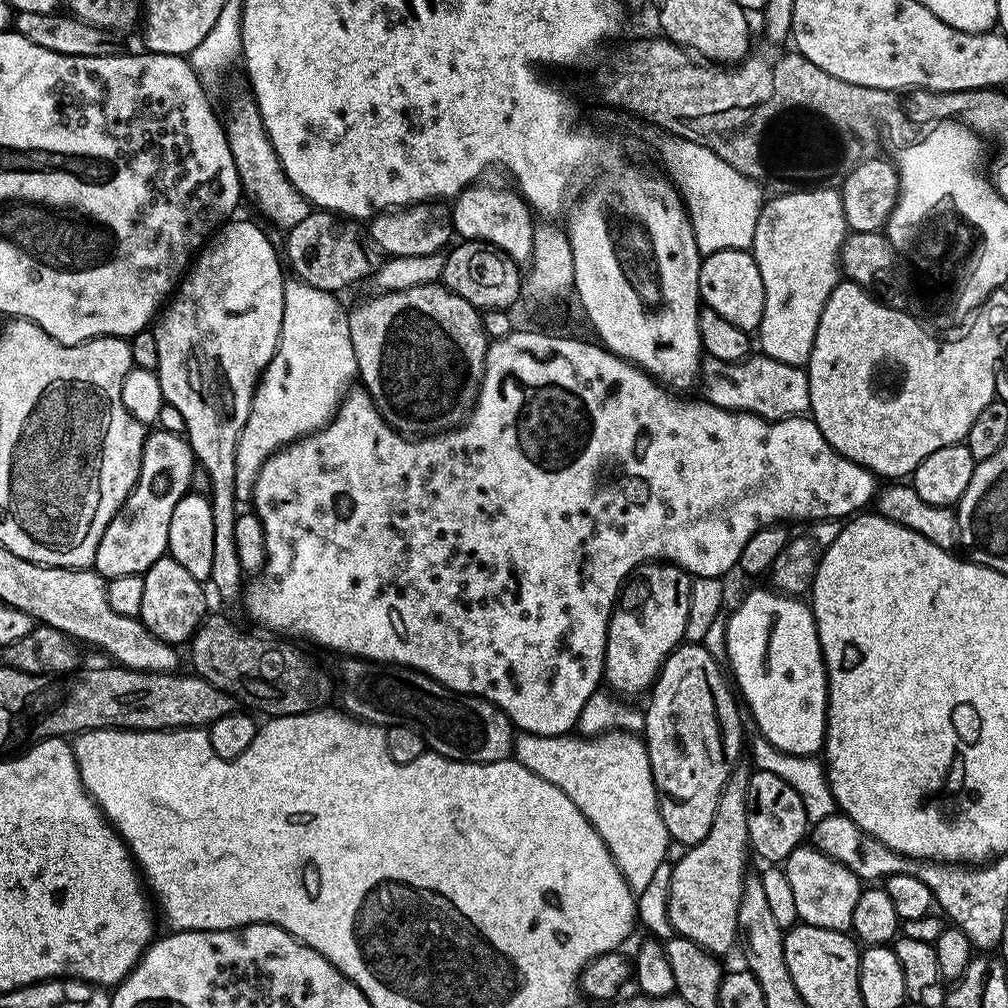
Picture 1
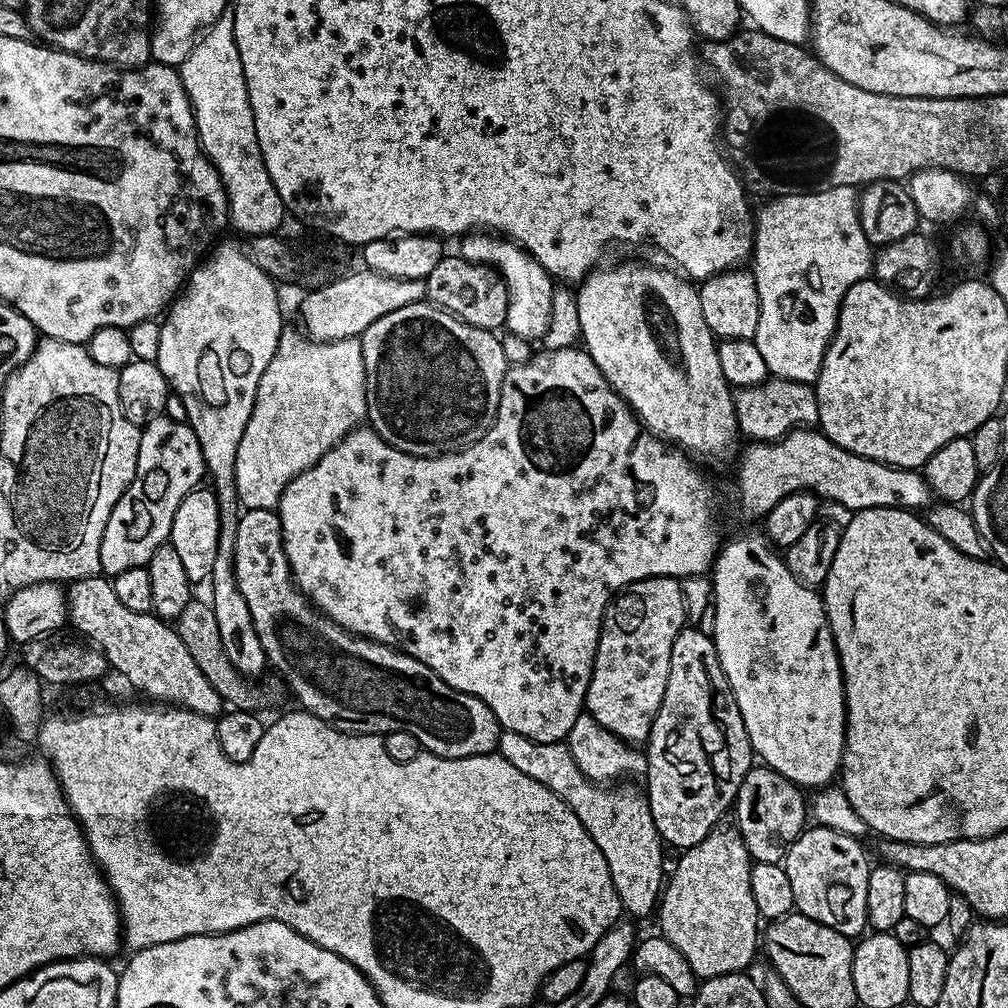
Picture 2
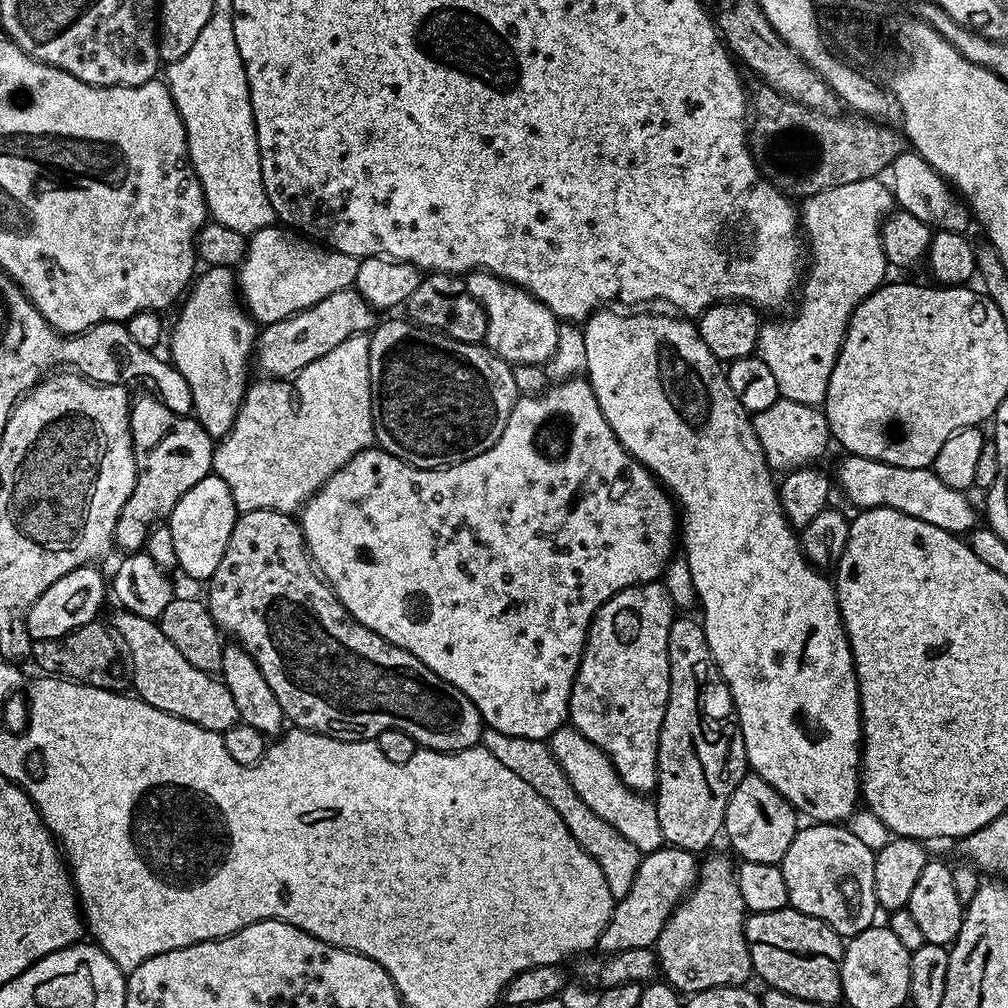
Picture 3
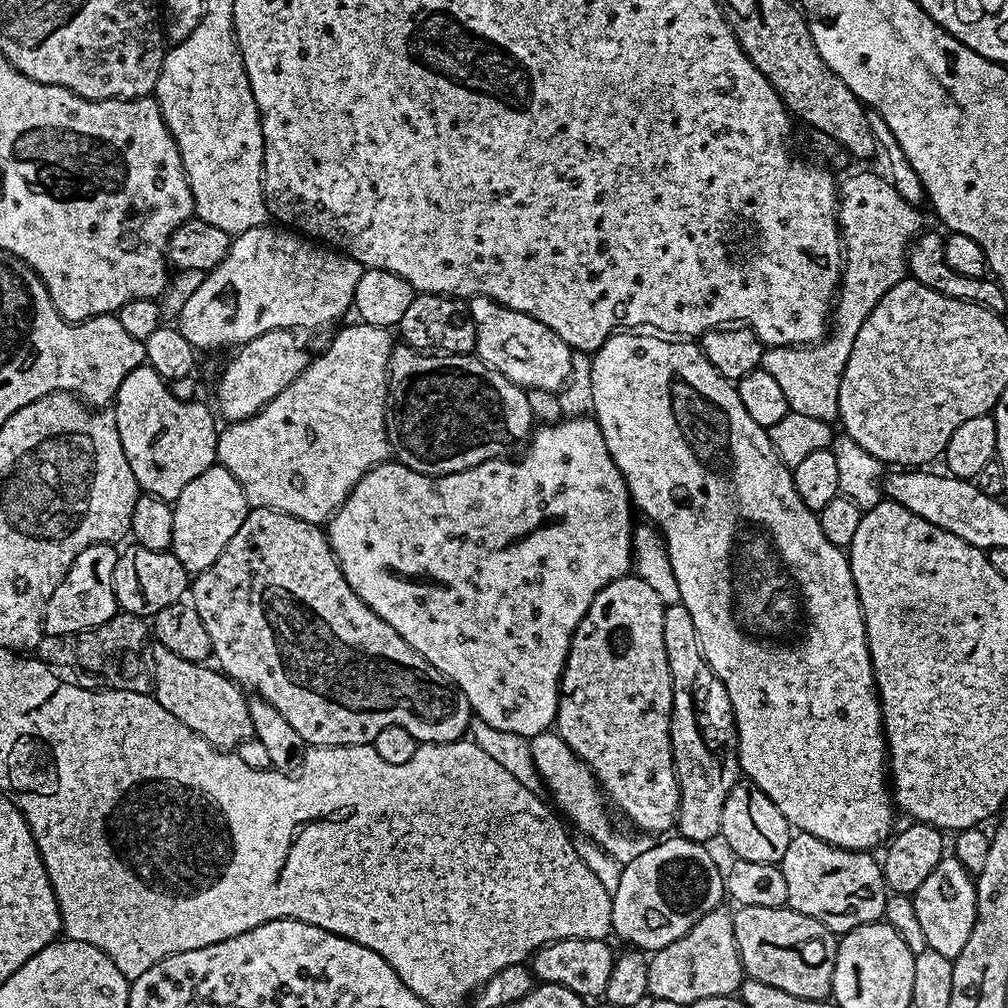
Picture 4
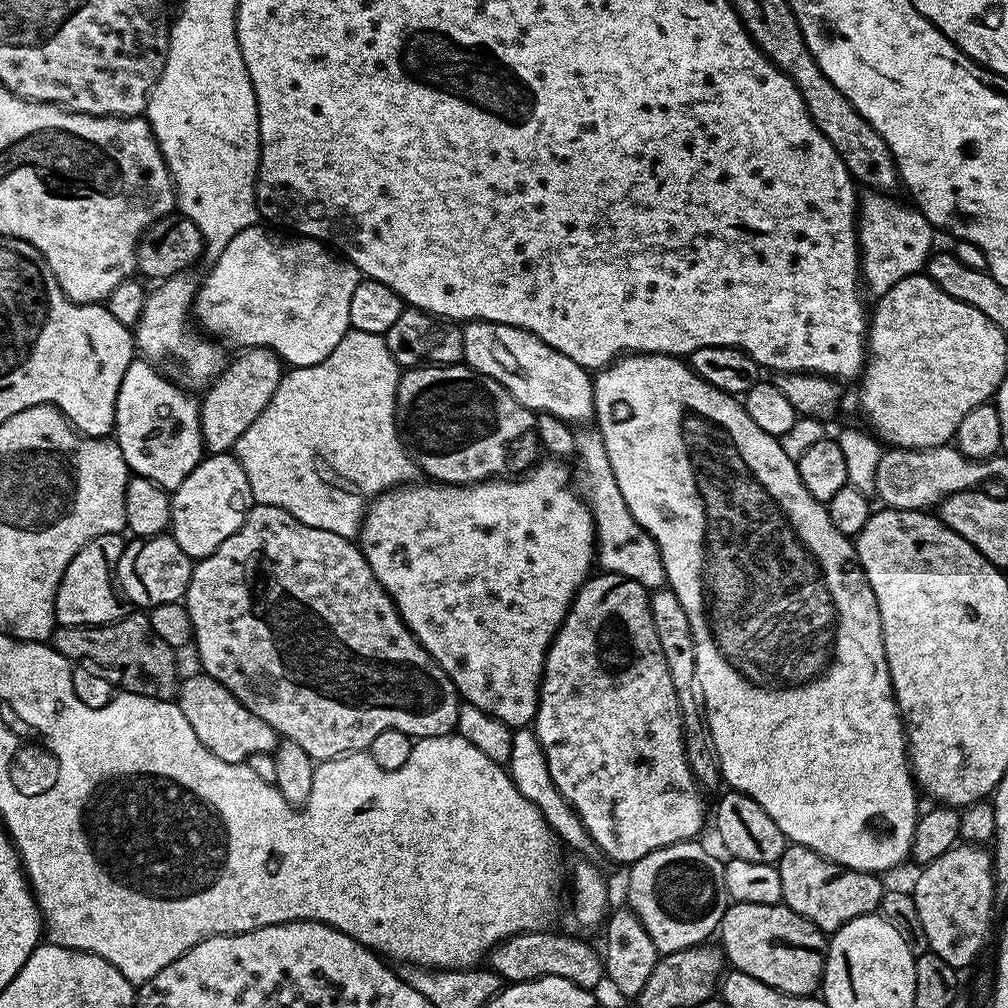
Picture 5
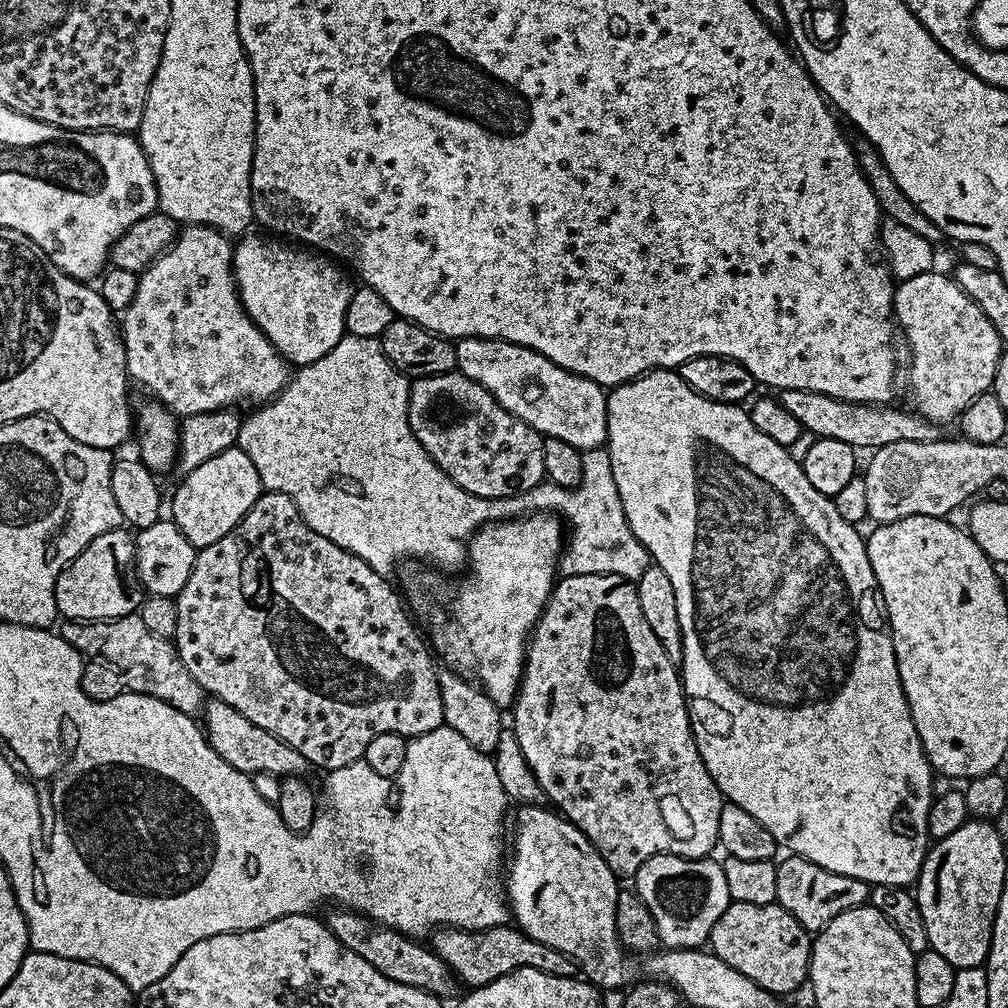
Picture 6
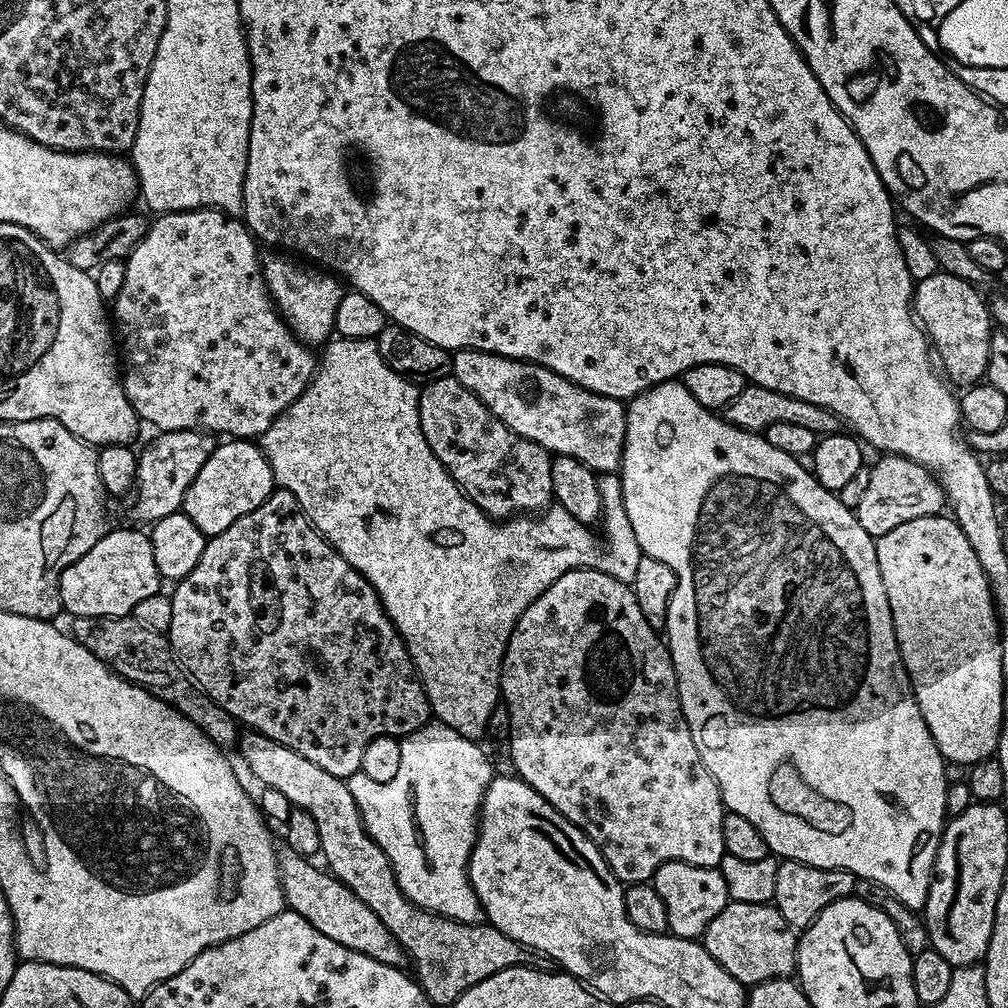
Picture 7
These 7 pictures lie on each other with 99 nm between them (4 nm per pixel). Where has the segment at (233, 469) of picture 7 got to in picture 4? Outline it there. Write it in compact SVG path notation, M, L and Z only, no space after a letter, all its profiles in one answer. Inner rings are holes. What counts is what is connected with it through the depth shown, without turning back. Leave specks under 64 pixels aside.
M213 466L199 474L185 486L174 501L174 534L172 535L171 552L178 562L189 572L195 574L214 566L218 554L226 550L226 542L234 538L238 526L246 518L250 505L242 486L238 486L238 478L230 474L230 470Z

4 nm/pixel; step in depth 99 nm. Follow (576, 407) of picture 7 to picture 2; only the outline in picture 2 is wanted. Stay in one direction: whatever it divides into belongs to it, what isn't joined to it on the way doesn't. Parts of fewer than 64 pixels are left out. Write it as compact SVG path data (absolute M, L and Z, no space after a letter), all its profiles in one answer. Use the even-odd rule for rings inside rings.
M477 230L465 235L459 244L458 254L463 260L469 260L471 264L477 266L487 266L504 279L504 285L508 291L507 331L529 342L543 341L551 318L553 277L549 276L544 267L520 245L512 243L507 238L501 238L499 235Z

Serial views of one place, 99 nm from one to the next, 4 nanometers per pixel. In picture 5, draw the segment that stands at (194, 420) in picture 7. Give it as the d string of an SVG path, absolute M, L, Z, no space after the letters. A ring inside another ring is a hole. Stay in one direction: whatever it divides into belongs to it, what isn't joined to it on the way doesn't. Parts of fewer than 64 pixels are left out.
M179 274L161 280L153 287L156 289L148 292L146 306L142 306L142 318L138 318L134 325L134 348L147 361L168 359L180 364L181 374L194 387L203 389L224 373L226 359L224 360L224 352L215 339L201 334L195 327L184 328L184 323L190 320L190 309L198 289L198 280L190 275L192 274Z

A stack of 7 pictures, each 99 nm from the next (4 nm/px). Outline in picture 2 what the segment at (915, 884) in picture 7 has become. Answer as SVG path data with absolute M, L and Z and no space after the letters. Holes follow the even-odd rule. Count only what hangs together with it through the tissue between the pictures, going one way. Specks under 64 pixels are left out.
M620 264L617 268L597 267L588 273L579 285L580 292L575 293L578 306L578 319L581 322L580 340L588 357L602 370L606 382L612 385L612 389L628 403L629 408L636 414L636 419L652 435L660 437L661 440L683 450L689 457L697 458L701 456L704 460L724 460L732 451L735 453L736 436L740 432L740 427L736 421L736 411L732 401L734 392L726 382L722 374L722 365L718 363L718 343L717 337L712 335L710 326L702 318L702 302L697 285L693 281L685 278L679 271L668 268L655 268L652 264ZM759 531L748 532L745 536L740 536L737 540L732 540L723 545L716 553L716 562L710 569L710 579L712 582L712 607L710 609L710 635L716 644L718 668L724 671L724 676L728 679L728 688L732 691L732 696L736 699L736 708L740 711L740 720L744 723L744 732L748 735L748 740L752 743L752 748L761 756L763 763L769 768L773 768L782 778L800 785L801 789L819 790L831 785L837 779L840 771L840 759L844 753L844 679L840 669L840 659L838 650L834 642L834 634L830 630L828 615L824 609L824 597L815 588L802 586L794 574L784 565L783 555L774 547L771 540Z

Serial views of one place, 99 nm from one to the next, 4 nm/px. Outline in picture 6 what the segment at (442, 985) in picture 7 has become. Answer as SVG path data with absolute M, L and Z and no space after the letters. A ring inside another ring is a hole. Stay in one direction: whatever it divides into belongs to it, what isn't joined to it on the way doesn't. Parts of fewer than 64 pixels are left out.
M212 698L205 703L202 727L207 735L208 745L216 751L218 758L230 762L234 770L249 774L261 772L281 778L285 776L300 778L305 775L304 771L309 771L308 760L302 758L302 754L298 754L294 746L286 746L286 742L274 738L270 730L262 730L262 726L254 726L250 718L242 718L242 714L238 714L234 706L226 706L226 702ZM503 924L481 932L467 932L464 928L437 928L431 933L430 947L438 959L452 971L461 985L469 989L481 988L519 968L542 970L555 976L576 976L576 961L566 954L530 938L515 926Z

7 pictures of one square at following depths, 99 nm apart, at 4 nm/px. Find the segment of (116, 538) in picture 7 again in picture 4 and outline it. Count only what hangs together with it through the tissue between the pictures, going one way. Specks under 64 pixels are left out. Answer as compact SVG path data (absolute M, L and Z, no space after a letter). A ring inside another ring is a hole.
M91 544L74 558L66 578L50 594L44 607L44 631L54 634L74 634L87 628L97 628L116 615L118 605L114 594L114 566L118 555L112 544Z

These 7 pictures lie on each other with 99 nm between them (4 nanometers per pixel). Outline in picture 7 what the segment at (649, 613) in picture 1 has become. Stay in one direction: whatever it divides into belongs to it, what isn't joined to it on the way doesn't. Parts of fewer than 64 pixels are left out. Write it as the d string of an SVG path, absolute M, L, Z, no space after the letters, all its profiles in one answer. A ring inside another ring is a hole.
M579 568L562 574L562 578L554 582L554 586L546 589L516 619L516 625L508 633L508 643L504 645L504 662L500 666L500 691L510 718L506 743L508 752L512 755L512 764L516 767L515 775L538 794L542 794L542 798L546 798L546 802L550 802L550 806L554 806L554 810L561 812L570 823L578 826L578 830L588 835L590 842L598 846L612 873L625 886L651 881L658 866L666 862L686 862L699 868L719 868L720 860L726 854L722 842L722 822L726 811L724 799L720 796L720 787L714 782L710 770L706 770L698 754L698 746L694 746L690 726L680 709L672 656L665 641L656 636L659 636L657 629L646 622L646 614L642 614L642 609L638 607L638 598L629 585L605 572Z

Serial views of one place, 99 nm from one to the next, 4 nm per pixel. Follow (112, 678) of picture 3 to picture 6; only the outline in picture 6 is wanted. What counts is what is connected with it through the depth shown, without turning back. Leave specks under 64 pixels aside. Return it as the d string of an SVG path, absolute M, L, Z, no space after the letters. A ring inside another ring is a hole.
M139 614L114 618L113 620L69 620L61 623L58 634L78 654L84 657L89 665L105 668L110 675L124 681L123 687L129 692L146 694L150 698L158 698L174 710L182 710L182 714L196 718L203 713L206 693L198 682L194 682L194 674L186 670L182 658L176 652L175 643L166 638L158 638L142 623Z

